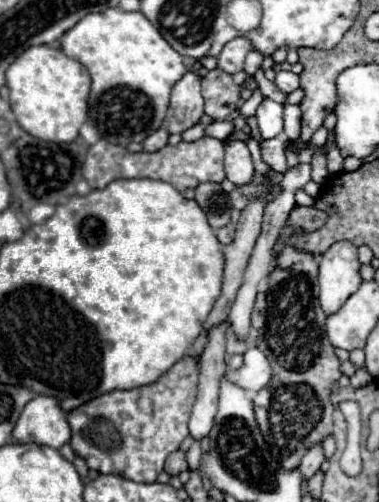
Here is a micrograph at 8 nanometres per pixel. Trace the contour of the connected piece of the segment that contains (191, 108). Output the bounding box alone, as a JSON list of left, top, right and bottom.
[167,73,203,133]

